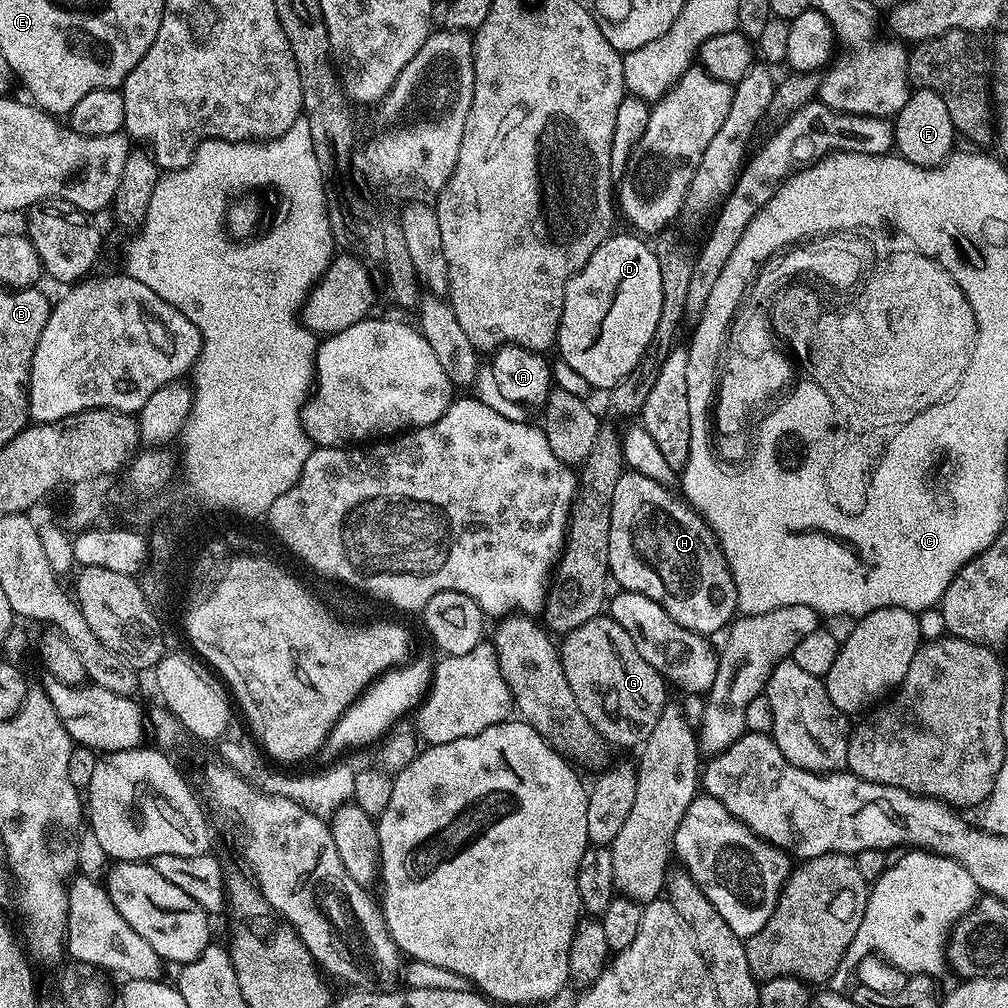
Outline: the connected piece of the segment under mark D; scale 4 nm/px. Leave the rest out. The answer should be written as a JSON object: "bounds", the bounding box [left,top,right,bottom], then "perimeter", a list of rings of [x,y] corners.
{"bounds":[555,235,662,390],"perimeter":[[[631,235],[609,236],[566,286],[555,347],[560,348],[559,359],[582,374],[592,390],[610,390],[622,382],[638,366],[654,330],[658,330],[658,314],[662,314],[658,258],[651,243],[643,244],[639,235]]]}

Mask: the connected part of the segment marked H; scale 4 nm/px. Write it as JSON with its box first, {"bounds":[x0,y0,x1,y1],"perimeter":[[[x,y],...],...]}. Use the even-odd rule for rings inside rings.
{"bounds":[608,470,738,638],"perimeter":[[[626,470],[621,474],[618,478],[618,486],[614,486],[614,502],[610,506],[610,554],[608,555],[608,571],[611,579],[617,580],[623,591],[646,594],[646,598],[658,602],[658,606],[662,606],[666,610],[666,614],[670,614],[670,618],[674,618],[674,622],[678,622],[686,630],[699,632],[701,636],[708,638],[711,637],[711,632],[716,632],[719,628],[721,630],[727,629],[737,615],[738,609],[736,606],[734,578],[730,574],[730,566],[726,562],[723,550],[720,548],[720,539],[712,533],[712,527],[709,526],[704,517],[687,500],[681,498],[677,493],[676,497],[672,491],[673,489],[669,485],[660,484],[659,481],[650,478],[646,474],[638,474],[631,470]]]}

